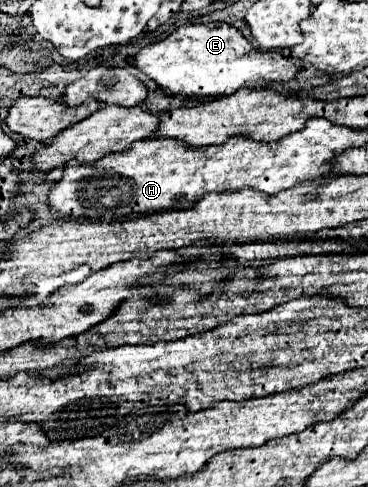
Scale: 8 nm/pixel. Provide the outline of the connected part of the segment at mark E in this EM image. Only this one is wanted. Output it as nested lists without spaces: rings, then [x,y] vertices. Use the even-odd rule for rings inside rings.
[[[204,23],[182,25],[164,41],[142,47],[134,57],[134,65],[154,79],[170,95],[186,97],[218,97],[232,95],[238,89],[264,89],[274,79],[277,52],[256,51],[252,43],[232,25]]]

